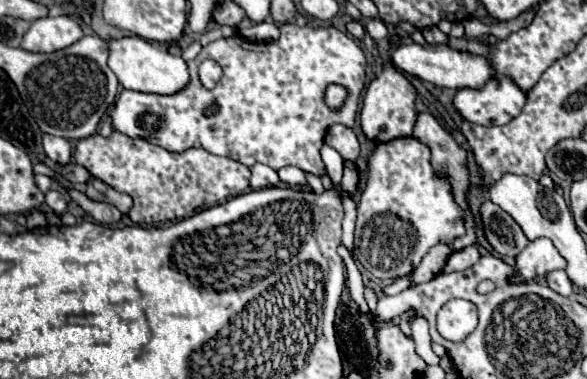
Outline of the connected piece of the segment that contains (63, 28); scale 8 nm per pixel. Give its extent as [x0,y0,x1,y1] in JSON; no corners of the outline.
[22,17,82,53]

